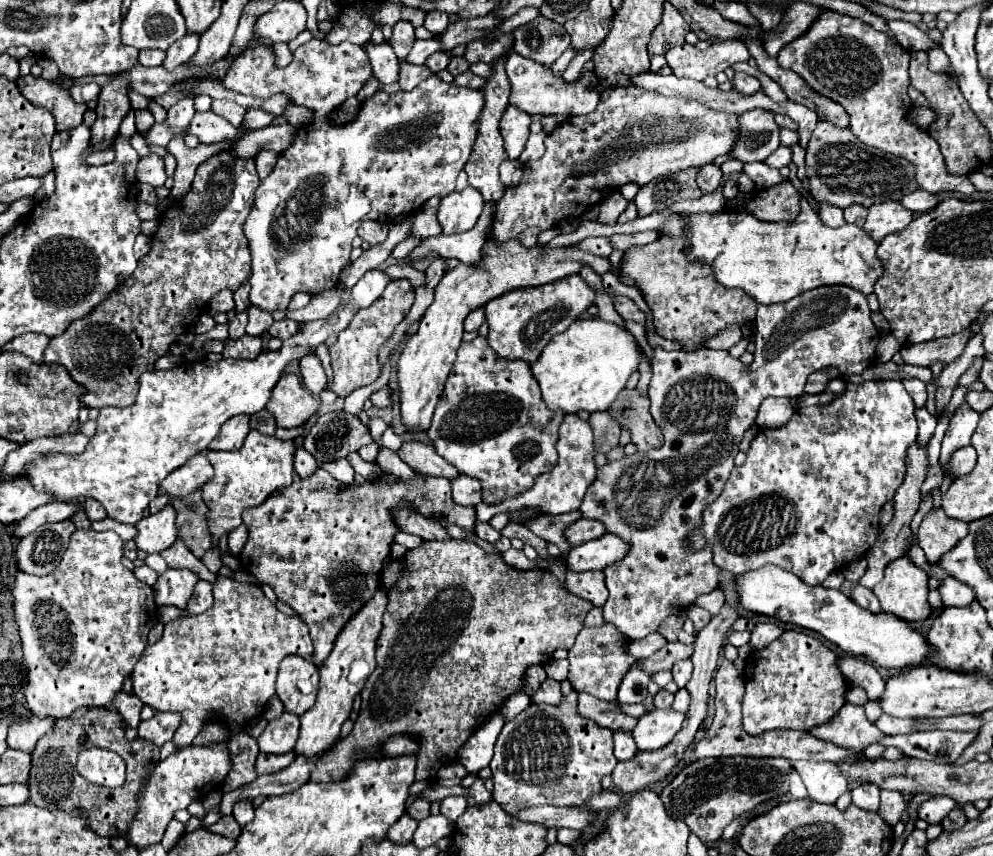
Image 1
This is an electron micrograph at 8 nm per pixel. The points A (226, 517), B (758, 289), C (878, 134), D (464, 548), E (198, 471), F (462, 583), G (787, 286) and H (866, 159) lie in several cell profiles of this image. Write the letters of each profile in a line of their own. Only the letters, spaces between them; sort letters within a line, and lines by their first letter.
A
B G
C
D F
E
H

